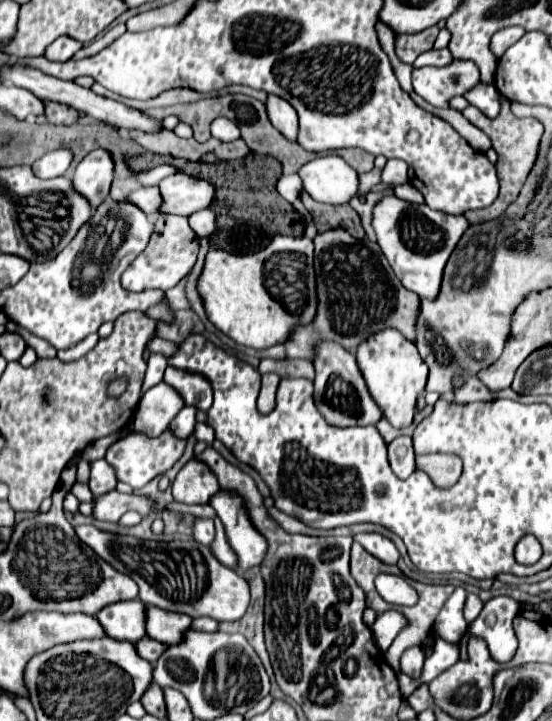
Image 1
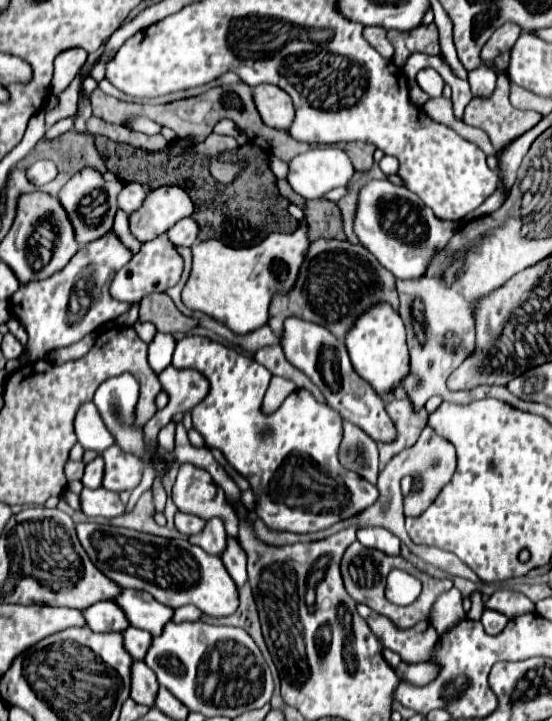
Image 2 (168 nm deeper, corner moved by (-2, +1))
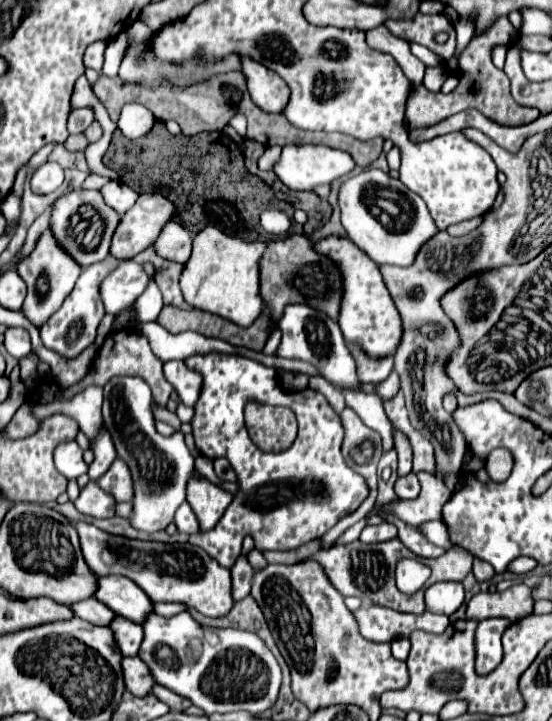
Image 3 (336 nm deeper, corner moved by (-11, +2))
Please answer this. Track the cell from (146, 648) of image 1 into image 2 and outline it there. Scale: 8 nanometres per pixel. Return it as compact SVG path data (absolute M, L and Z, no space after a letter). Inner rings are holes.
M127 628L127 632L123 632L123 638L125 638L125 648L133 656L133 660L145 660L153 636L139 628Z

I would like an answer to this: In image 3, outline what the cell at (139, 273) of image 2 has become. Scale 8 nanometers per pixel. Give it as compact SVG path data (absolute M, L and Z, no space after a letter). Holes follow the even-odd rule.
M134 261L120 263L106 279L100 283L100 299L106 313L116 315L118 311L130 307L146 289L148 275Z

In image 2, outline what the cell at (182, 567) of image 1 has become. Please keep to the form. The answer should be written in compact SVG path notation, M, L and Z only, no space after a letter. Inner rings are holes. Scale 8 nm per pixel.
M93 522L77 524L77 536L93 564L97 564L97 568L121 588L149 592L157 602L171 608L193 604L213 618L231 616L239 608L239 590L225 570L221 558L209 556L203 552L203 548L191 544L187 538L169 540Z

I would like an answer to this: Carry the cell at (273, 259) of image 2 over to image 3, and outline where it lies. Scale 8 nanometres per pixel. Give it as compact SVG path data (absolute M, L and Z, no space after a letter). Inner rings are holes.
M204 227L194 237L192 255L180 275L180 289L186 303L194 309L220 315L242 327L252 325L264 307L258 281L258 261L264 253L264 247L264 243L246 243L242 239L224 235L216 227Z

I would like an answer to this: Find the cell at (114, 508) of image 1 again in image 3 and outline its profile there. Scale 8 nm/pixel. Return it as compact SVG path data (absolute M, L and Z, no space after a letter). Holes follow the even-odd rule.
M90 481L86 487L80 489L80 495L74 501L74 505L80 513L98 517L98 519L114 517L114 509L116 509L116 503L112 503L112 497L106 491L102 491L94 481Z

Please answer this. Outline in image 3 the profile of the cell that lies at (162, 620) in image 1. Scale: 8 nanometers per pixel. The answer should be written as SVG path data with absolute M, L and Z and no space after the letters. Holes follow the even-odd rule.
M96 575L96 585L98 587L94 591L94 597L120 617L140 623L140 619L144 619L144 615L152 611L152 601L148 599L148 595L144 595L140 587L136 587L122 575Z

